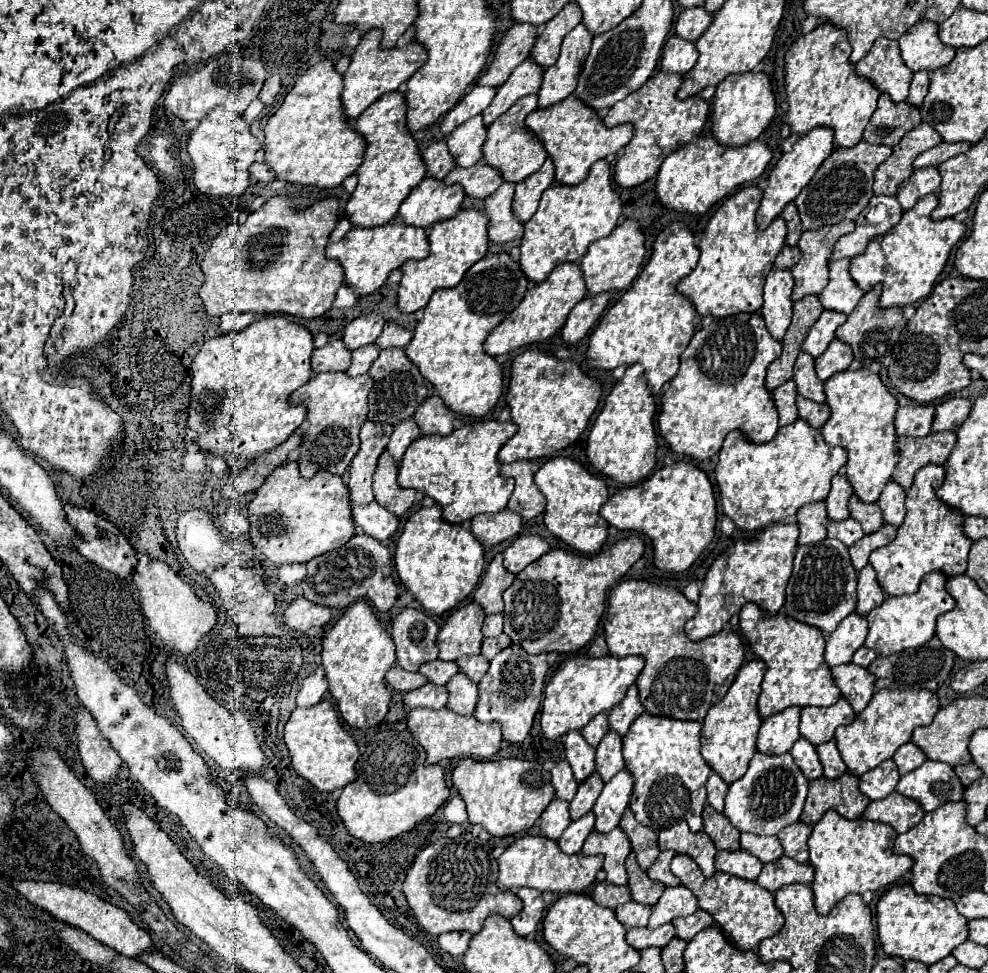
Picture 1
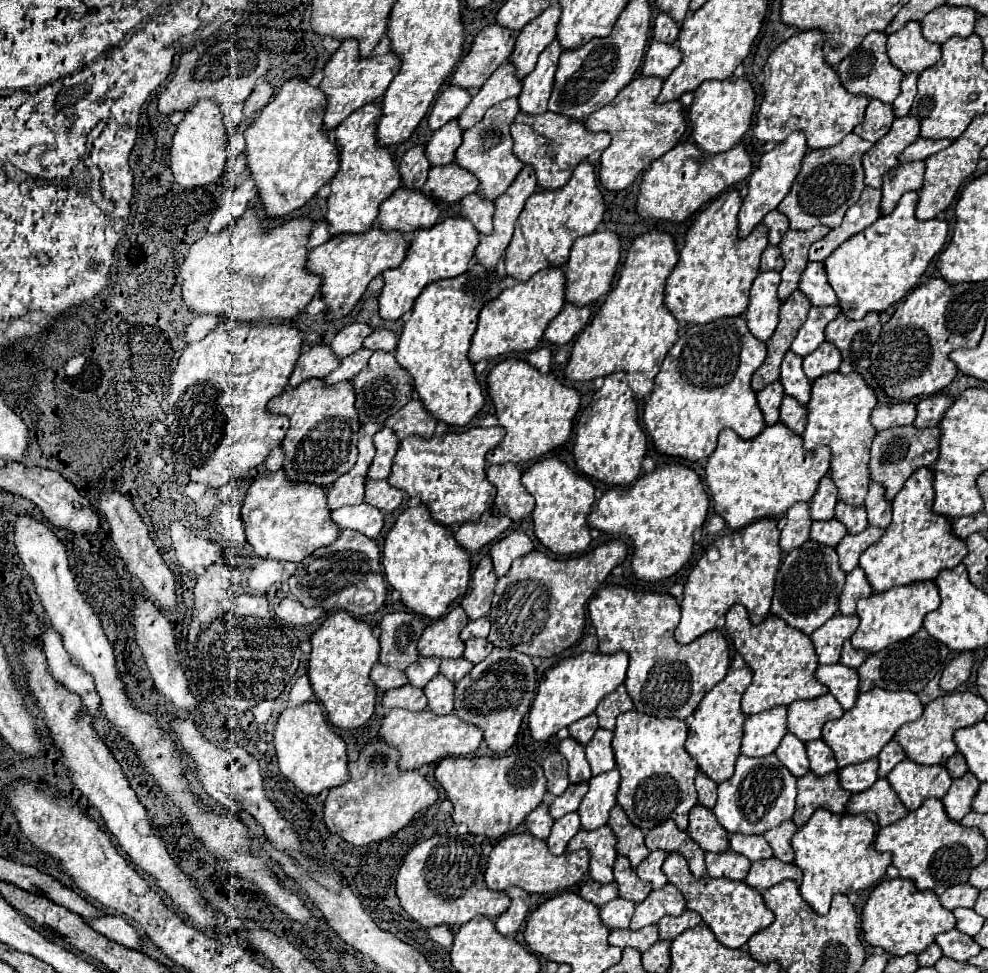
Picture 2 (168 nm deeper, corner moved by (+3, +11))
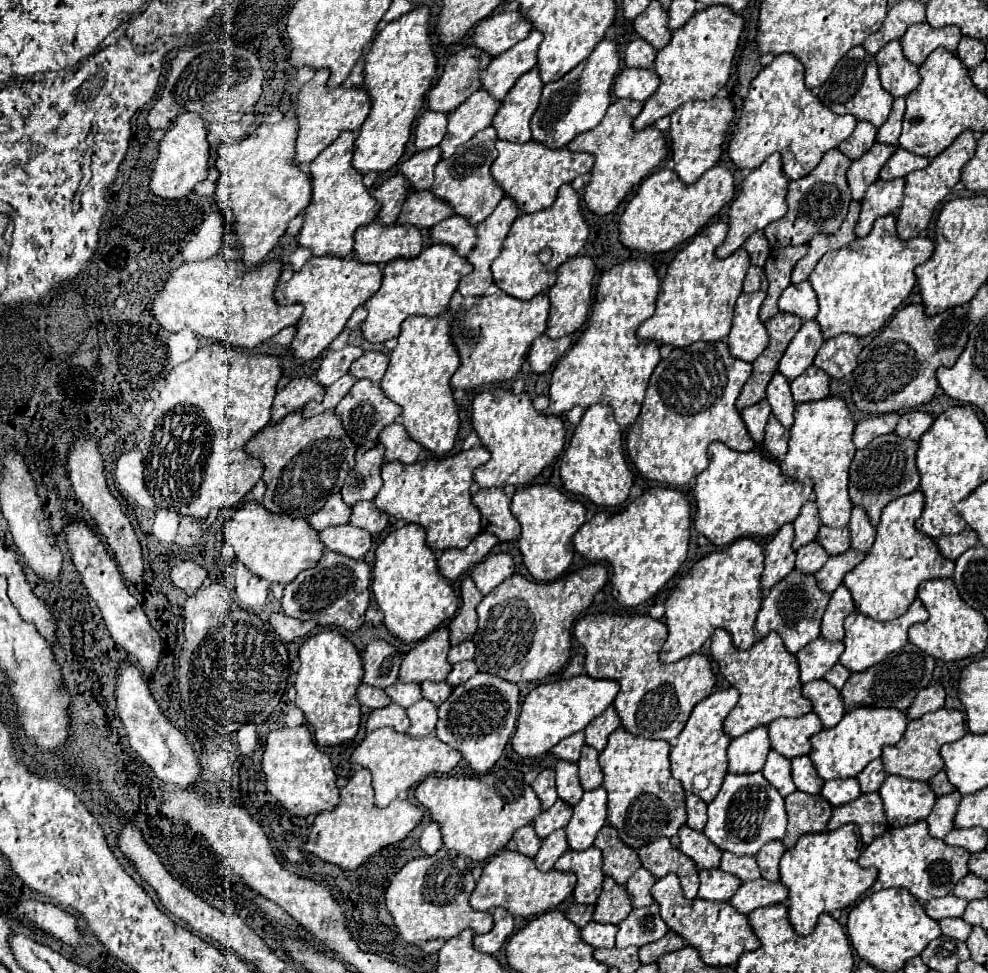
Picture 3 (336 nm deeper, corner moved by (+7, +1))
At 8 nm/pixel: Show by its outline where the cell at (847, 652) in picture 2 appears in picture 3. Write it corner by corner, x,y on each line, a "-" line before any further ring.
837,662
823,678
825,678
829,684
833,684
837,690
841,690
841,686
845,686
845,682
849,680
849,676
851,676
851,670

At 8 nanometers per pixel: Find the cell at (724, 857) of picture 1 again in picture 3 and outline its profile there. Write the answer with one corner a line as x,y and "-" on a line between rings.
719,868
701,870
699,880
701,880
701,886
699,886
697,896
707,898
707,900
731,900
735,890
741,886
737,878
733,878
731,874
725,874

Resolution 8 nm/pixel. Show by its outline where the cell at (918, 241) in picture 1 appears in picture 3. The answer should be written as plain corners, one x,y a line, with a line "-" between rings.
883,216
875,220
873,230
865,238
853,240
847,248
837,252
827,252
815,266
815,270
809,276
809,282
819,298
819,314
817,322
821,324
823,336
833,338
837,334
855,334
855,336
867,336
871,332
877,332
883,328
887,318
895,314
895,310
903,304
903,300
911,294
917,276
915,268
923,262
927,262
929,256
933,256
935,242
931,238
911,238
901,240
897,234
897,218
895,216

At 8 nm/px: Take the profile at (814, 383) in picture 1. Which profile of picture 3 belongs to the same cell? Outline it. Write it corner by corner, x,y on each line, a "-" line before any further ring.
775,372
775,376
771,378
771,382
767,386
767,400
771,404
773,414
779,418
779,422
785,428
791,428
795,402
793,402
791,390
789,390
789,380
781,372

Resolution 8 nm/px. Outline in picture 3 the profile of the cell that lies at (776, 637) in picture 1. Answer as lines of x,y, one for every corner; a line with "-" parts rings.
717,630
711,638
711,654
719,662
721,674
735,686
741,694
737,706
725,718
725,732
737,738
757,726
767,726
781,716
805,716
813,710
813,704
801,694
801,680
797,670
797,656
785,650
781,636
769,632
765,638
757,640
749,650
737,650
733,646
733,636
727,630

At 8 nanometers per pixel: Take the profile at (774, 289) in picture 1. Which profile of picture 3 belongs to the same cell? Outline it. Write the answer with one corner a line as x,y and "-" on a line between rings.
757,290
751,294
741,294
737,298
733,328
727,336
727,344
729,344
731,354
735,358
745,360
745,362
757,360
759,354
769,344
765,324
759,318
759,310
761,310
763,300
765,300
763,290

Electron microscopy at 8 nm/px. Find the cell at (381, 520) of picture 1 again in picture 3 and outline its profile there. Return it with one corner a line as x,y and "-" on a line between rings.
331,526
329,530
323,530
321,542
327,550
351,556
361,560
365,552
371,548
371,534
367,530
361,530
357,526

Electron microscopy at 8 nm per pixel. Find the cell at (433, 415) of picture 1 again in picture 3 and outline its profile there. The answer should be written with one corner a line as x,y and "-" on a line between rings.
393,422
389,424
385,430
381,430
379,434
379,442
385,446
385,460
393,462
417,462
419,454
421,454
421,446
417,446
413,442
413,438
409,438
409,434
405,434
405,428
401,426
401,422

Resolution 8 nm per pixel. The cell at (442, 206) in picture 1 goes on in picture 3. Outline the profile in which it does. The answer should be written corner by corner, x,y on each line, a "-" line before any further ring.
373,220
369,226
357,228
355,234
355,258
369,264
387,264
399,256
415,258
421,248
421,230
415,226
401,226
397,222
381,226
381,222

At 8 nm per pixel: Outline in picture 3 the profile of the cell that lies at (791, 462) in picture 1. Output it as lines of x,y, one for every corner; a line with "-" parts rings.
713,442
709,446
709,468
697,476
697,484
693,492
697,500
695,522
693,522
695,530
705,534
715,546
727,546
737,538
775,534
783,524
793,522
793,518
797,518
797,514
801,512
801,506
811,498
813,482
809,478
805,480
787,478
785,474
781,474
779,462
765,458
765,454
761,454
761,450
757,448
753,448
751,452
735,452
721,442

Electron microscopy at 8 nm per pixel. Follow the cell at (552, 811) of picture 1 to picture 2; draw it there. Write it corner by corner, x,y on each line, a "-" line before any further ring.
543,802
543,804
537,806
537,808
527,816
527,820
525,820
529,832
531,832
535,838
539,838
539,840
545,840
545,838
549,836
549,832
551,832
551,826
553,826
553,818
549,816
547,808
549,808
549,806

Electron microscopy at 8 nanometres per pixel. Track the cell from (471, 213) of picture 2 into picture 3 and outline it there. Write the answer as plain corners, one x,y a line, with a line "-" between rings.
453,214
431,228
431,238
435,242
455,246
461,256
469,256
469,250
473,250
473,242
477,242
477,228
469,226
469,220
457,218
457,214

